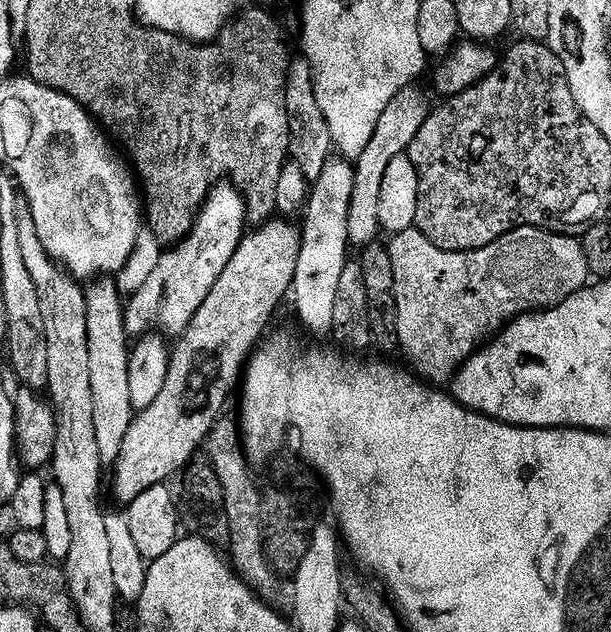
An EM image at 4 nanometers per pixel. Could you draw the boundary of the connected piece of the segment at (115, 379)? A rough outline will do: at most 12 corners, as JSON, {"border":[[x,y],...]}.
{"border":[[86,290],[97,455],[114,466],[136,409],[124,298]]}

